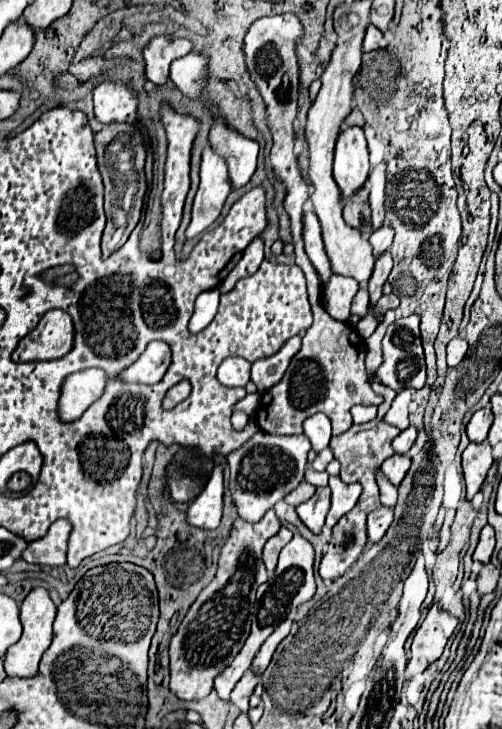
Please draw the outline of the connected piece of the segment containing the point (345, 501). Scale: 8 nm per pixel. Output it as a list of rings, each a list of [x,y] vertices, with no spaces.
[[[339,476],[329,478],[331,488],[331,510],[327,514],[327,526],[333,528],[343,514],[347,514],[361,496],[361,484],[345,484]]]

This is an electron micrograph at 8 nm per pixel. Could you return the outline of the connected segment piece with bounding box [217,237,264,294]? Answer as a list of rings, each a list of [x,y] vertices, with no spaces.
[[[261,237],[255,238],[246,248],[241,260],[226,278],[218,285],[220,293],[228,293],[241,278],[253,275],[264,260],[264,242]]]

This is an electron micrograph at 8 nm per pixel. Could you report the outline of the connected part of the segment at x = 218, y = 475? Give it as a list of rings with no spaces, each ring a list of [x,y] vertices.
[[[226,460],[213,468],[205,490],[195,500],[191,500],[187,510],[187,522],[191,526],[203,530],[215,530],[219,526],[223,510],[223,464],[225,463]]]

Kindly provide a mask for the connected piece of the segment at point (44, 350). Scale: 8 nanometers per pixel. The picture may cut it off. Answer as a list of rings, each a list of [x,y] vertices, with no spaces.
[[[49,310],[37,324],[37,328],[27,334],[13,352],[15,362],[33,360],[55,360],[65,356],[73,348],[73,322],[63,310]]]

